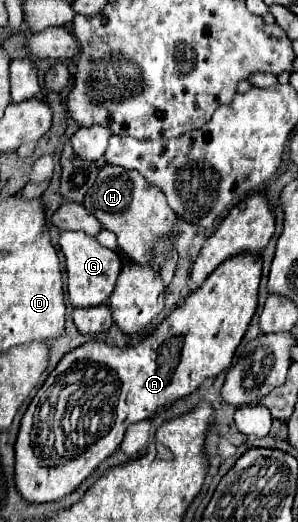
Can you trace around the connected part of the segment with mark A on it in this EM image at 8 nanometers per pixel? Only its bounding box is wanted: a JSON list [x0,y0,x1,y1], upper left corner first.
[16,255,260,503]

